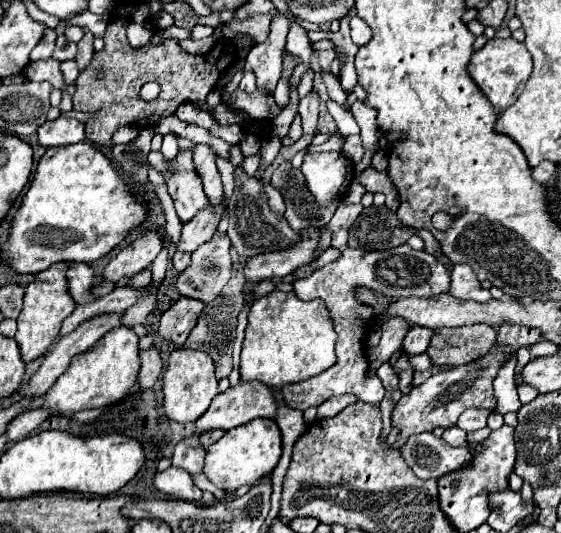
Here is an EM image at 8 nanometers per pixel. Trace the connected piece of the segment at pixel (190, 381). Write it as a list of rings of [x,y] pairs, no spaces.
[[[174,349],[168,357],[168,367],[164,373],[164,411],[168,419],[174,419],[178,423],[190,423],[196,421],[206,413],[212,399],[218,395],[218,381],[214,377],[214,363],[212,357],[204,351],[192,351],[192,349]]]

